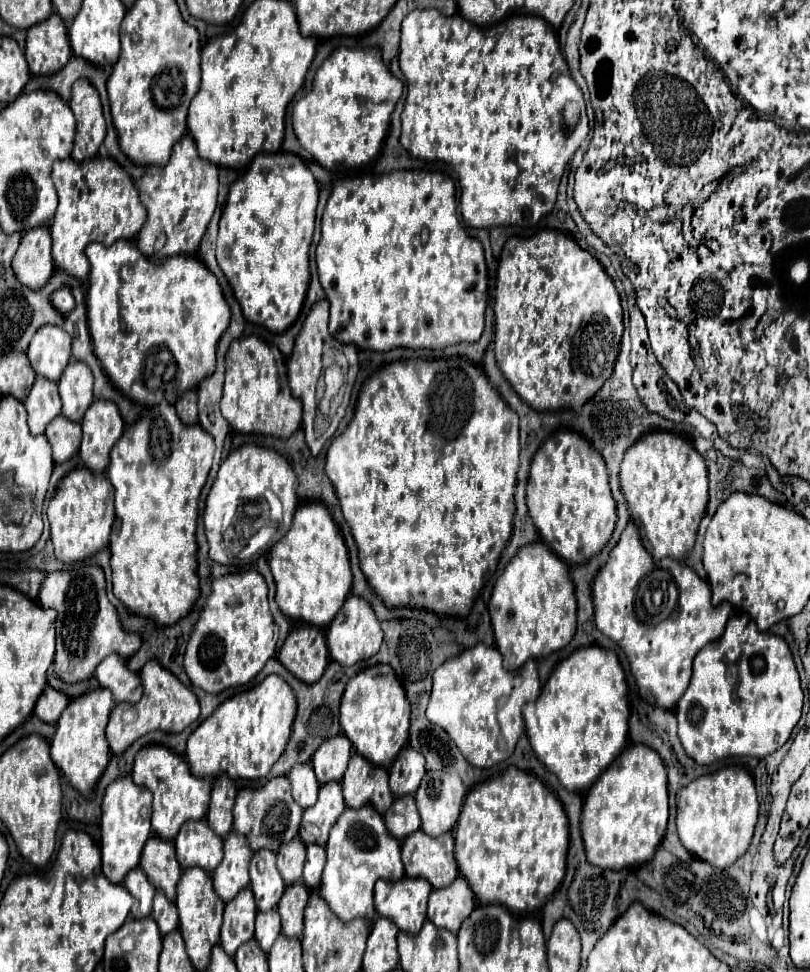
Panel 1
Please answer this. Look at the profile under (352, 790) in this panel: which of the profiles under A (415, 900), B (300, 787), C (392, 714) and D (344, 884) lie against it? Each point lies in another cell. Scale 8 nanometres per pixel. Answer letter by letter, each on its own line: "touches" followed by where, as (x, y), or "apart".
A: apart
B: apart
C: touches (370, 760)
D: touches (364, 807)

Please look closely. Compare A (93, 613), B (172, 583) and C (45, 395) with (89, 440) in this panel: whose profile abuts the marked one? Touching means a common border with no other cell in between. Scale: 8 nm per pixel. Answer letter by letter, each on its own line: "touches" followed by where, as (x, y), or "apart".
A: apart
B: touches (112, 448)
C: apart

